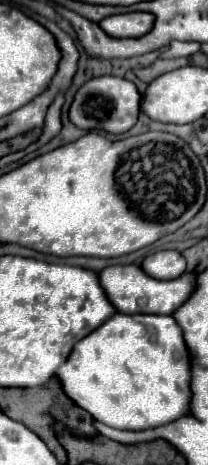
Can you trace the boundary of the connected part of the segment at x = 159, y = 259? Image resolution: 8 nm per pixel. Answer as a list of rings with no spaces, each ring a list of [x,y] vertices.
[[[162,250],[142,260],[142,270],[156,280],[174,280],[184,274],[186,260],[176,250]]]

